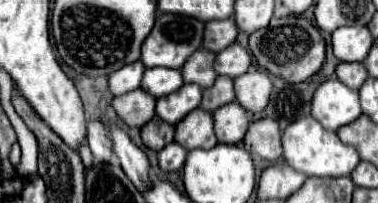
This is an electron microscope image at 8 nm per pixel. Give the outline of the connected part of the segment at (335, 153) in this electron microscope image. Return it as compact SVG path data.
M302 117L290 123L290 127L286 127L286 131L282 133L282 145L284 161L290 163L290 167L294 167L296 171L306 173L308 177L346 177L354 171L354 167L360 161L356 147L344 145L338 139L336 131L324 129L322 123L314 117Z

